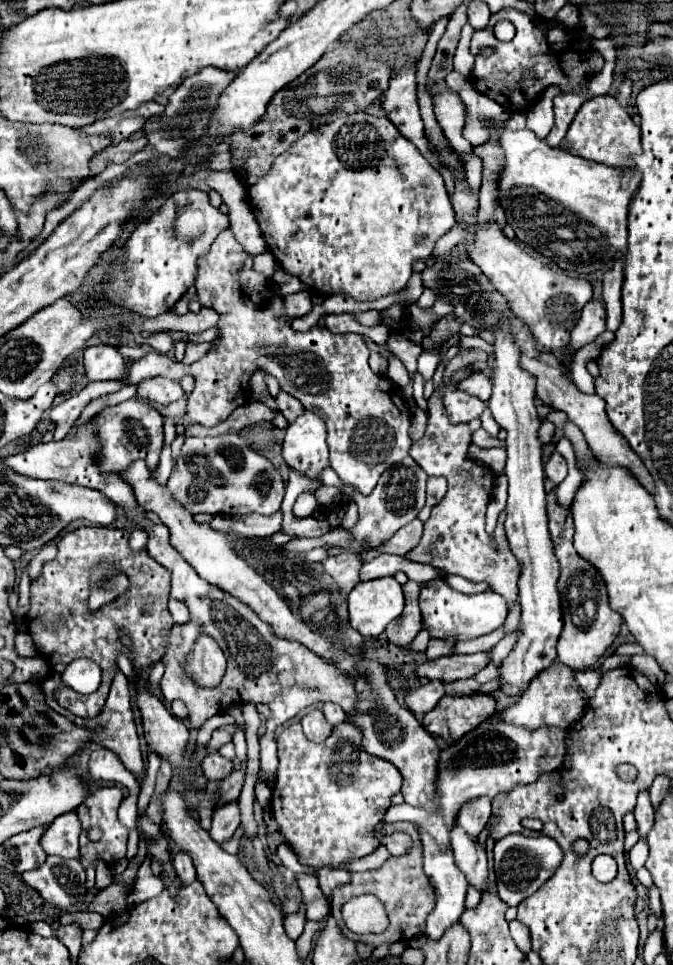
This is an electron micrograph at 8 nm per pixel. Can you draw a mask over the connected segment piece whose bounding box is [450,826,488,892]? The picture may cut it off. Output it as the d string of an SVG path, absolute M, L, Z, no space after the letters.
M454 826L454 832L450 834L450 838L452 838L452 852L454 852L456 866L464 872L470 886L484 892L486 880L488 880L486 850L478 846L476 838L470 840L470 836L466 836L458 826Z

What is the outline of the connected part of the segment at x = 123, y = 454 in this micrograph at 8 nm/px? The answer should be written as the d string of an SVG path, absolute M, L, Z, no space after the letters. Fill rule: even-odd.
M134 398L118 404L118 406L108 406L100 414L96 414L92 418L92 424L96 426L94 436L102 444L102 448L98 450L98 454L94 454L94 462L100 468L100 472L122 478L126 468L136 460L144 460L146 466L150 468L150 472L156 470L162 442L164 442L162 422L164 422L164 418L150 404L144 404Z

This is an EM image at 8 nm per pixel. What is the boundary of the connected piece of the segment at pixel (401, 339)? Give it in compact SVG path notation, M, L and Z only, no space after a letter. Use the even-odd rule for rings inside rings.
M390 334L388 338L388 348L390 352L402 360L402 364L408 368L408 372L416 372L416 358L422 352L420 344L412 344L412 340L408 340L408 336L398 336L398 334Z

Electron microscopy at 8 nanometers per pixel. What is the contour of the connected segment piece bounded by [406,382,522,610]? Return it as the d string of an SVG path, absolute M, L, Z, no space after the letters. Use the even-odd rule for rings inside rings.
M444 382L434 390L428 398L428 428L426 434L416 440L410 448L410 456L420 464L420 468L430 476L442 476L448 480L448 490L444 498L432 508L430 518L424 524L424 534L420 544L406 554L412 562L430 564L446 574L458 574L470 582L486 582L488 588L500 594L508 608L512 610L518 602L518 578L522 564L512 554L506 534L504 534L504 518L500 514L498 526L492 536L484 530L484 512L490 502L492 488L496 484L498 474L486 466L480 466L468 456L470 446L470 428L468 424L452 424L448 420L448 412L442 402L444 396ZM492 542L498 544L498 550L492 548Z

